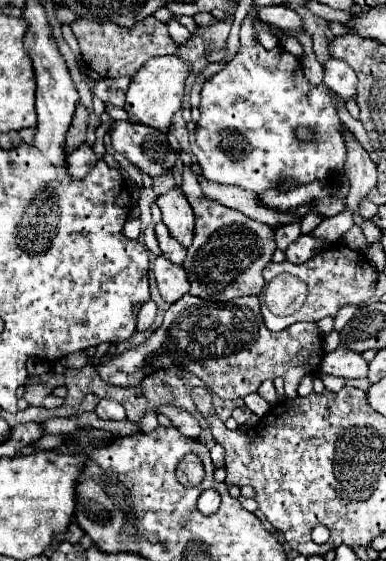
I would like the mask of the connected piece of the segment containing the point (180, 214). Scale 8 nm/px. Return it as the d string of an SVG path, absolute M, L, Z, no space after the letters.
M174 187L168 193L160 195L156 205L162 211L162 221L170 229L170 235L182 247L188 247L194 237L194 213L192 213L190 203L186 201L184 193L178 187Z

